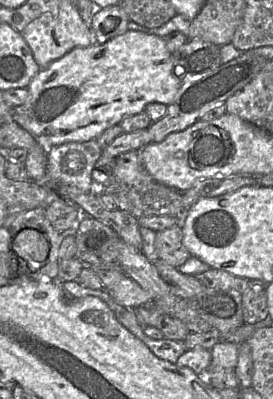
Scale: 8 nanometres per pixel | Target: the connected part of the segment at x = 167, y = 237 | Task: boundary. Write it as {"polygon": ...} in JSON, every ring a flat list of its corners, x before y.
{"polygon":[[181,225,156,232,155,247,159,259,175,268,184,264,191,257,183,245]]}

